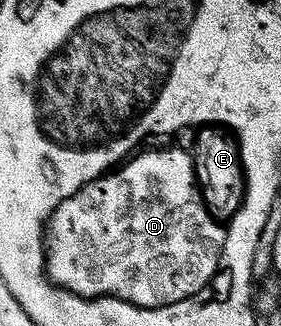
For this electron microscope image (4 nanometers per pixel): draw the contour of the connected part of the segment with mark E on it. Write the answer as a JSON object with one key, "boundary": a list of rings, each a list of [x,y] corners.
{"boundary":[[[206,117],[193,130],[184,127],[177,135],[179,139],[193,135],[193,171],[197,174],[201,199],[213,214],[213,220],[228,225],[241,215],[241,207],[245,207],[245,199],[249,199],[249,163],[245,163],[245,139],[241,139],[241,131],[233,127],[229,117]]]}

